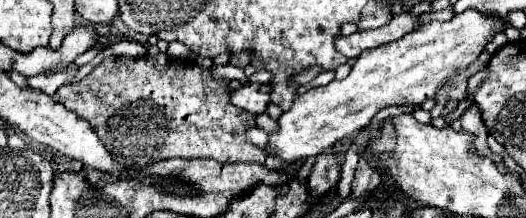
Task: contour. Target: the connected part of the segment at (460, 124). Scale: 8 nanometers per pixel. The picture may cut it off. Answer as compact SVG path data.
M472 104L472 106L470 106L468 110L464 110L456 120L452 120L452 122L450 122L450 128L458 130L458 132L468 132L468 134L472 134L472 136L476 138L476 140L474 140L476 152L478 152L480 156L492 158L492 160L498 164L498 170L508 172L508 170L504 168L504 164L502 164L502 158L496 156L496 154L492 154L490 148L488 148L488 144L486 144L488 132L486 132L486 126L484 126L484 122L482 122L482 118L480 118L478 104Z

